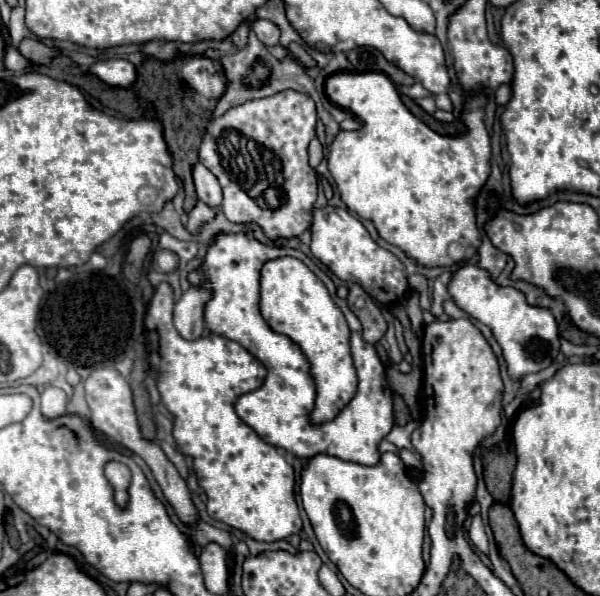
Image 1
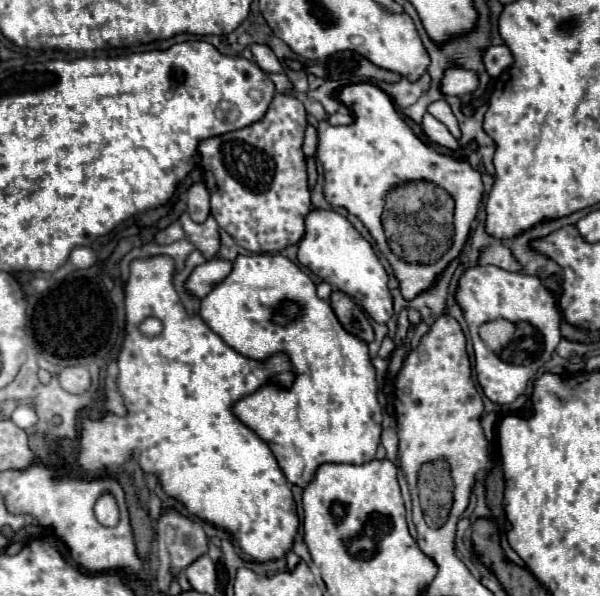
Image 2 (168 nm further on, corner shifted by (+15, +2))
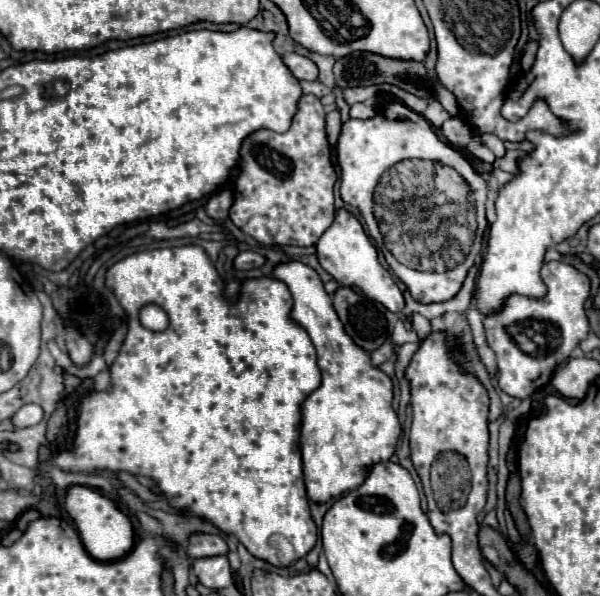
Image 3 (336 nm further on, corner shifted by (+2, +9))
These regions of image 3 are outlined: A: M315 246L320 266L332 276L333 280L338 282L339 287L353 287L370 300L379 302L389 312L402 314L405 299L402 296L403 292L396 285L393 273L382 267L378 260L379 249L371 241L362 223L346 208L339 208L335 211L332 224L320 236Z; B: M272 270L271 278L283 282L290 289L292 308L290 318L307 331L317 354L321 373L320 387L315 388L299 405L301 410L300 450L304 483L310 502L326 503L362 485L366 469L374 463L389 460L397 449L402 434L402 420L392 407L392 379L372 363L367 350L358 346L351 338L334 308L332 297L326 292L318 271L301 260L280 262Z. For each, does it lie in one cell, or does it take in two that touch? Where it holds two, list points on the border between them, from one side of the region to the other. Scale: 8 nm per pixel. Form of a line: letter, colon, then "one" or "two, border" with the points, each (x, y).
A: one
B: one

